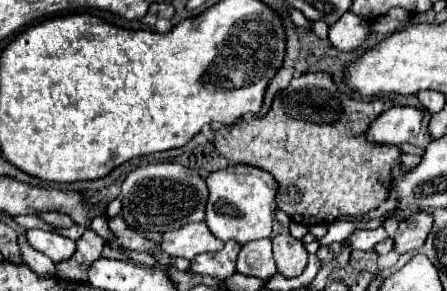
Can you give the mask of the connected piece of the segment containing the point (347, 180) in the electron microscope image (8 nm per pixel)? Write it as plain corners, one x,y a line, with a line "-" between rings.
314,72
314,74
300,74
296,78
292,78
292,82
288,84
286,90
282,90
280,94
274,96
272,100
272,106
268,110
266,116
262,118
252,118
252,120
246,120
246,122
240,122
238,126
222,126
216,136
214,136
214,150
224,156
230,164
248,164
248,166
256,166
256,168
262,168
266,172
270,172
274,176
274,180
278,182
278,200
276,200
276,206
278,210
286,212
294,222
300,222
304,226
312,226
312,224
330,224
334,222
336,218
358,218
374,208
378,208
386,198
388,198
388,182
390,182
390,172
394,166
400,164
400,150
396,146
390,146
390,148
382,148
382,146
374,146
374,144
368,144
366,138
364,138
364,132
368,128
368,124
386,108
390,108
392,102
390,100
372,100
372,102
364,102
364,100
352,100
348,94
340,94
340,90
334,86
330,74
326,72

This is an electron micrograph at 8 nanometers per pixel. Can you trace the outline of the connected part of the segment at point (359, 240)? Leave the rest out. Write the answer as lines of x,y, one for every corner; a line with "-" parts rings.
384,226
374,228
374,230
356,230
350,238
342,242
348,242
352,246
352,250
372,250
378,242
386,240
388,232
384,230

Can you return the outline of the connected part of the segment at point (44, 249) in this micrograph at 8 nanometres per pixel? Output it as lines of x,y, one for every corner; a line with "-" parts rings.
28,230
26,242
34,250
46,254
52,262
64,262
76,252
76,244
70,238
64,238
60,234
46,232
46,230

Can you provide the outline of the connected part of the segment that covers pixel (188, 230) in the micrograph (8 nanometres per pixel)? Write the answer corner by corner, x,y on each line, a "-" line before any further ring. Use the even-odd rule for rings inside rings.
204,222
186,224
180,230
166,232
162,238
160,248
170,256
180,256
192,260
196,254
202,252
216,252
222,250
224,242
218,240

